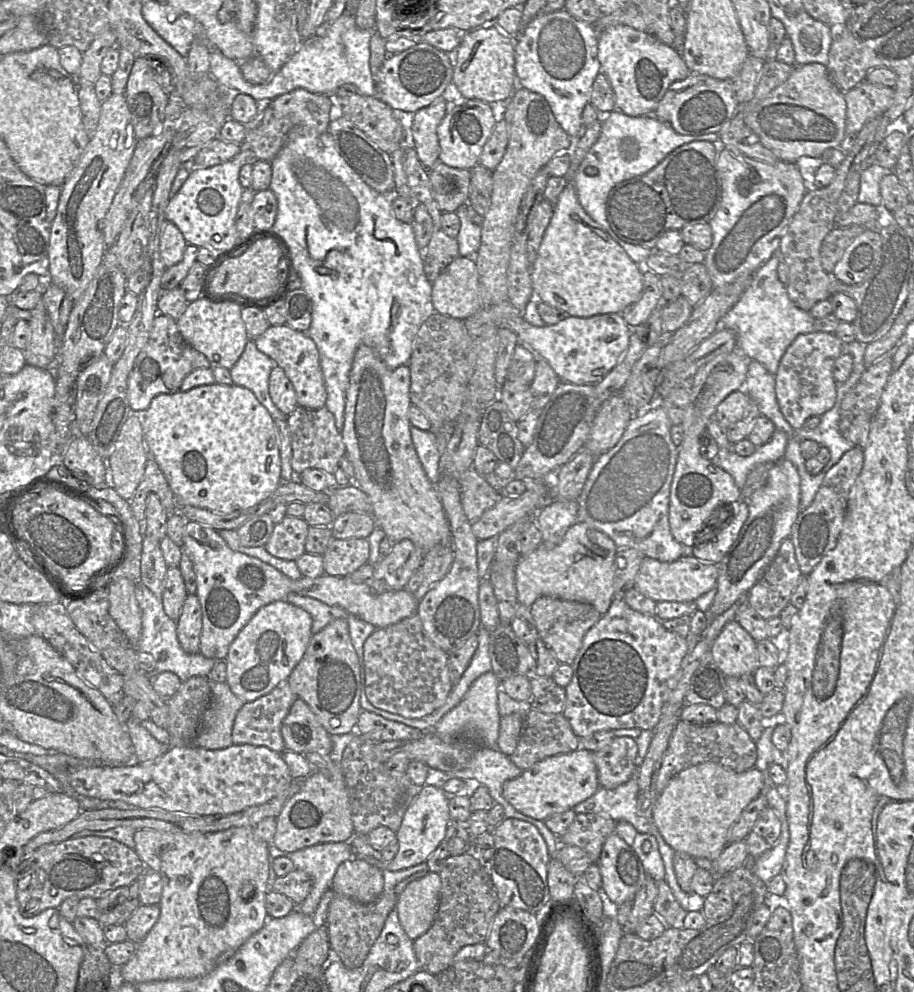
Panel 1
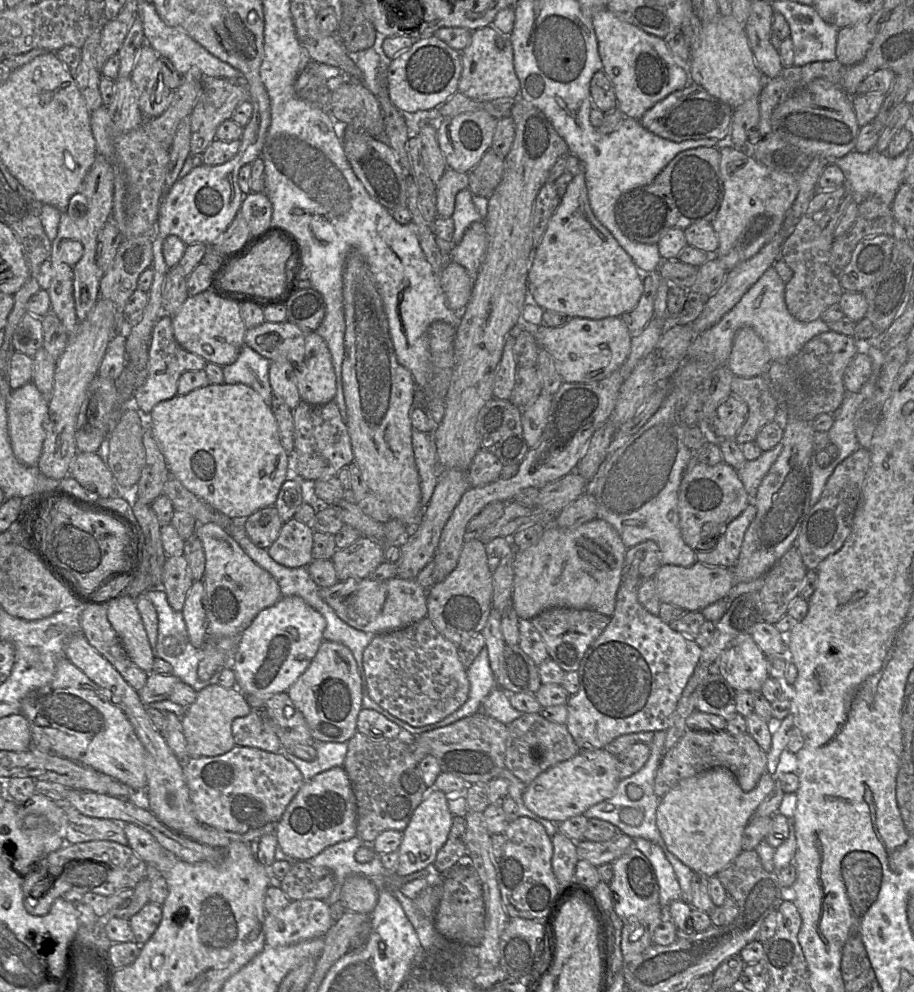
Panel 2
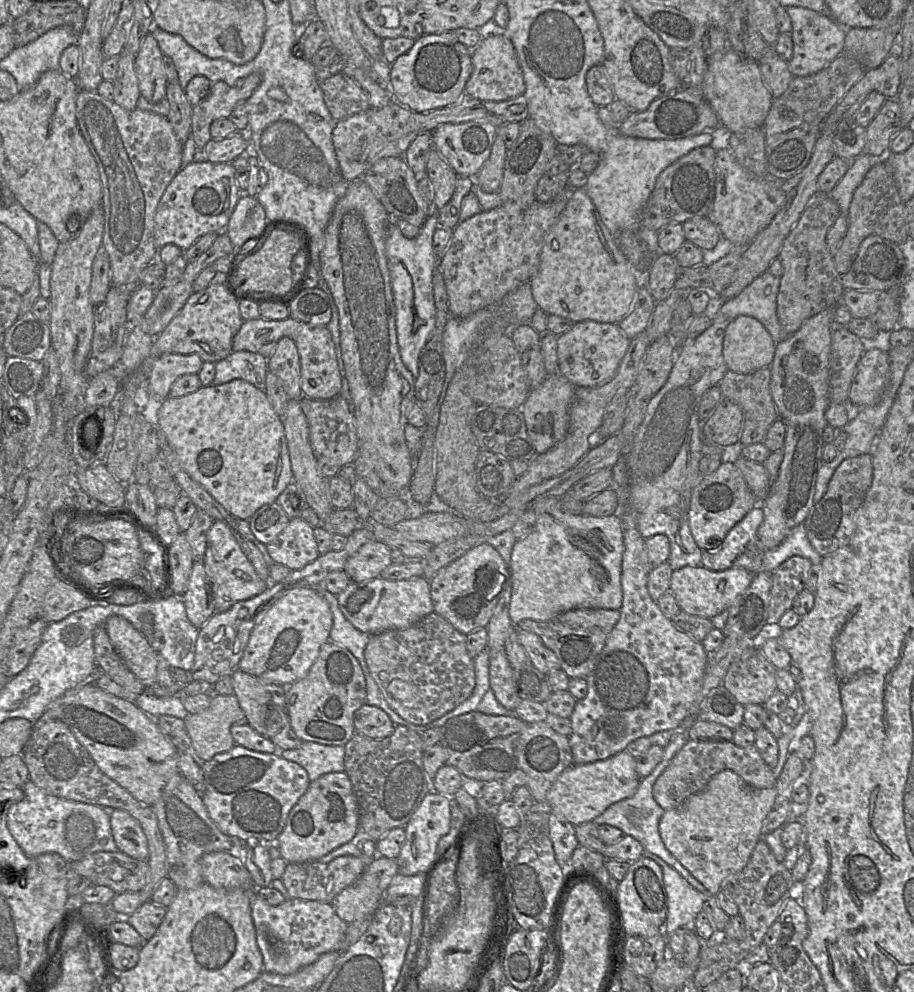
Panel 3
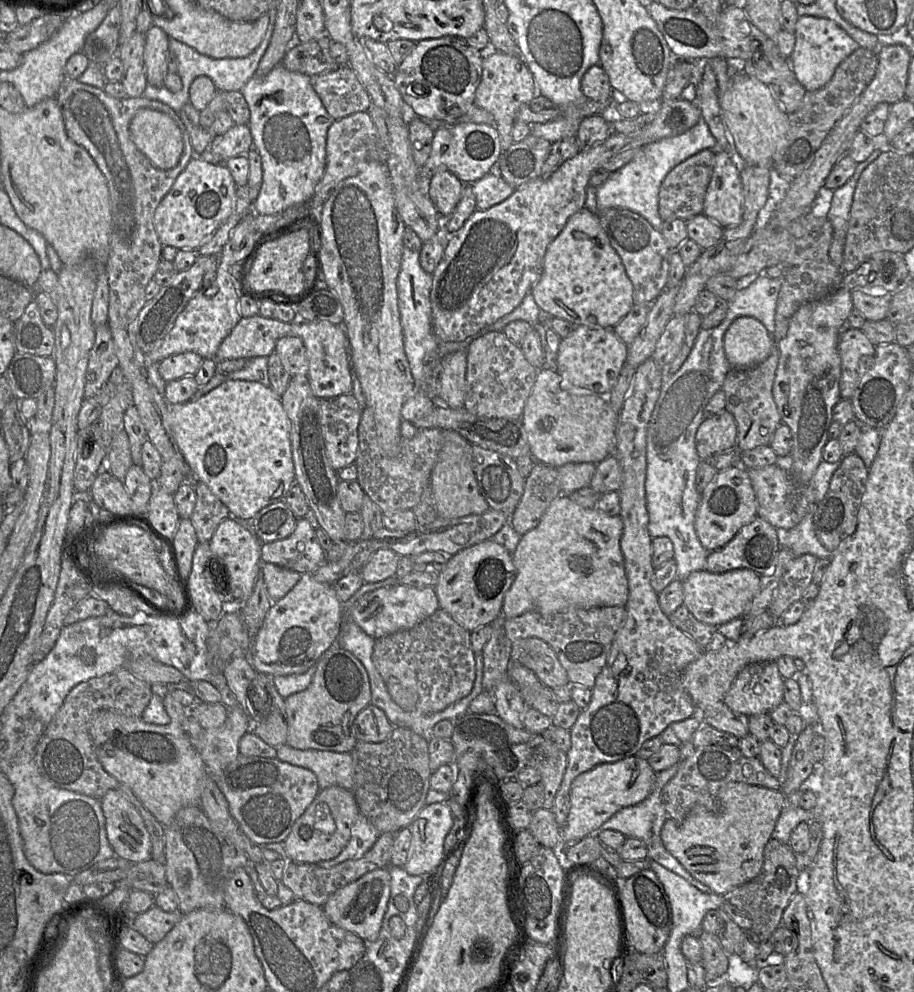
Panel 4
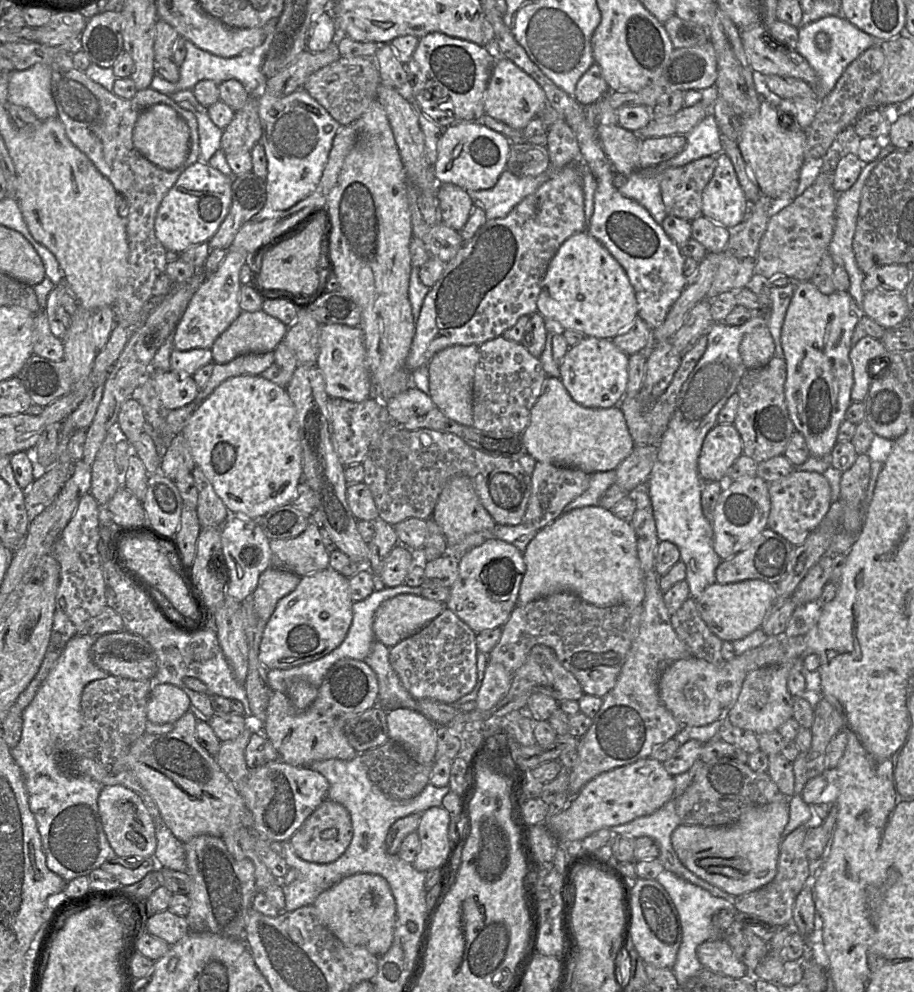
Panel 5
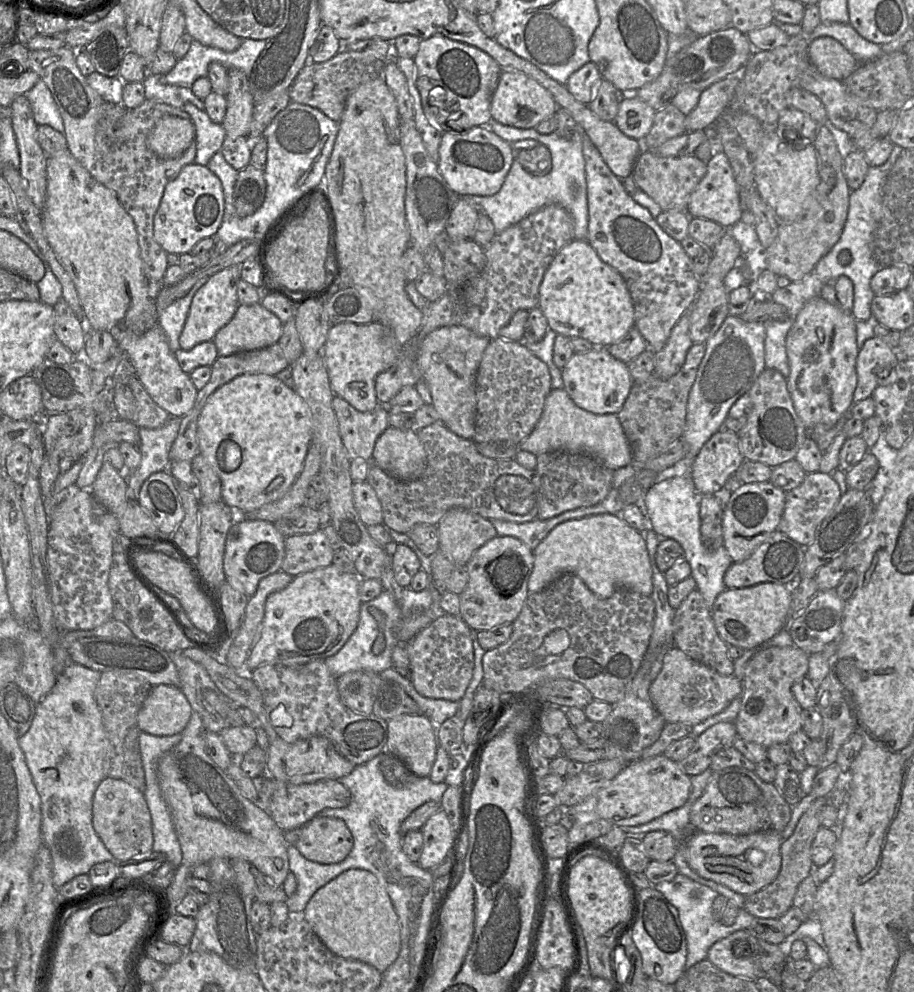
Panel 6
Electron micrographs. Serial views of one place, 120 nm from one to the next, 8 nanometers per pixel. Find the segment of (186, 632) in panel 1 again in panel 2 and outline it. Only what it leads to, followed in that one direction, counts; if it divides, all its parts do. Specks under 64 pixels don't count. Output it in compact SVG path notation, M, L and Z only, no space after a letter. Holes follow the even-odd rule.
M202 580L194 581L182 609L189 640L198 649L204 645L208 626L204 596L205 589Z

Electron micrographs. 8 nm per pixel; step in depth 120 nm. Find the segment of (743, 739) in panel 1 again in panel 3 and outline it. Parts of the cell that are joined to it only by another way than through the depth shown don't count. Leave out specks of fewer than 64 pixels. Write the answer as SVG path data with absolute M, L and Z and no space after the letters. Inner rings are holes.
M688 739L655 781L654 799L665 811L676 808L689 796L702 791L714 775L724 770L731 770L754 788L775 787L773 771L754 744L743 748L736 746L732 741Z

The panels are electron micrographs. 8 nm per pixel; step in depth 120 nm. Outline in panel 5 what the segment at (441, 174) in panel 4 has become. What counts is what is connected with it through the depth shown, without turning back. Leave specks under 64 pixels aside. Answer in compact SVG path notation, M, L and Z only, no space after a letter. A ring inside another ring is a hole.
M451 183L439 184L436 199L442 222L460 231L466 224L473 209L473 200L463 188Z

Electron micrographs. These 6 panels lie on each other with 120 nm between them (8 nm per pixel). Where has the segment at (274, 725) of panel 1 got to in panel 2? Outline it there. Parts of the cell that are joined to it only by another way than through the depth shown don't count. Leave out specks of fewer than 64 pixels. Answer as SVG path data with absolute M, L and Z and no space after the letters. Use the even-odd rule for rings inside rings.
M251 709L247 716L235 718L231 728L236 745L271 753L279 752L282 747L265 710Z

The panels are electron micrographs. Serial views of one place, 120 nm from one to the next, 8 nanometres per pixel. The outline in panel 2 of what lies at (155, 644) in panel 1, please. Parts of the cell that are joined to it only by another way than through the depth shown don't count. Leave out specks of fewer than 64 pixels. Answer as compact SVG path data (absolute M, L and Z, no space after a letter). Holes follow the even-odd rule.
M157 587L156 589L148 589L144 593L145 598L153 604L158 617L158 635L154 658L158 657L170 663L173 667L172 675L191 686L197 692L209 685L218 684L220 677L220 671L218 670L207 681L201 681L198 678L197 669L200 649L191 644L183 614L180 611L175 611L169 605L165 591L161 587Z

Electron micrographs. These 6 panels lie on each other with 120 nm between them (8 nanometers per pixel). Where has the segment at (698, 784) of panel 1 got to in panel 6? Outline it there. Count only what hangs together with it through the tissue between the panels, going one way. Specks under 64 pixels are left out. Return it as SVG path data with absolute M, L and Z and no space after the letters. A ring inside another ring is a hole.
M774 830L748 835L697 831L686 840L687 861L701 877L749 896L771 884L778 876L781 868L780 846L783 841L781 833Z

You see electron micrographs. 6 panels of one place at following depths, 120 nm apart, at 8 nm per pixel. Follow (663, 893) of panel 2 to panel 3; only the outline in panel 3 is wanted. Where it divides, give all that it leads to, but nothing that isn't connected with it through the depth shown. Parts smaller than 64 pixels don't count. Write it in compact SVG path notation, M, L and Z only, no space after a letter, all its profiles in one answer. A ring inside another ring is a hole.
M643 849L642 856L656 862L662 870L668 903L663 934L667 936L677 928L693 928L694 920L711 894L703 894L694 889L674 868L657 855Z

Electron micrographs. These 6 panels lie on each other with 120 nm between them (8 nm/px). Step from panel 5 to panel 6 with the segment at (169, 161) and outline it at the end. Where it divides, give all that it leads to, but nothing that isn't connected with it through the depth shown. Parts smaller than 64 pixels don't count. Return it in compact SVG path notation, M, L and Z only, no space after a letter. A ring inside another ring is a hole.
M177 116L161 117L147 137L148 148L159 158L179 158L195 139L190 119Z

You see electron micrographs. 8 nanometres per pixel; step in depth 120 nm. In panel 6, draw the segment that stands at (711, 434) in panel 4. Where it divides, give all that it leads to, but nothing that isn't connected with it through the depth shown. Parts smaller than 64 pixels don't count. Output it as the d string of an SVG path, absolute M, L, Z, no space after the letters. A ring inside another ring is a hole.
M721 429L702 446L691 477L700 495L714 495L733 477L745 458L736 433Z

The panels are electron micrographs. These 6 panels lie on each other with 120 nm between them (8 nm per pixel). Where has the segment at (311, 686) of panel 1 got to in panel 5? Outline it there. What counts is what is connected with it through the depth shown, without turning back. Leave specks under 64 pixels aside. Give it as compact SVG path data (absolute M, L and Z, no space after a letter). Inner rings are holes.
M343 658L327 672L314 702L305 710L298 710L281 692L270 696L266 718L263 723L264 736L272 743L278 759L296 767L308 767L313 762L340 759L350 761L357 751L350 745L345 725L353 717L378 704L378 679L365 661Z

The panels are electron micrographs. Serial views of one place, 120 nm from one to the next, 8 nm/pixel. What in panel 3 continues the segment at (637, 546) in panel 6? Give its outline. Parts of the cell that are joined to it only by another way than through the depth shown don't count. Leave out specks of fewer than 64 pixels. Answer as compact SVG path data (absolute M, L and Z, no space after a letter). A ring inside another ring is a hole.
M537 498L531 504L536 526L531 534L517 540L510 559L512 592L509 617L516 626L521 620L549 621L563 612L580 609L620 610L623 601L621 572L624 552L622 521L616 515L594 517L570 514L560 507L560 498Z

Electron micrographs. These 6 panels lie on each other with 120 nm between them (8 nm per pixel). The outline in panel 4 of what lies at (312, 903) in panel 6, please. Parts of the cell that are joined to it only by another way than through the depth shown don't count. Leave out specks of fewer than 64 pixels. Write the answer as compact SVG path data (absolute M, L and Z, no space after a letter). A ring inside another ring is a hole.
M388 867L376 869L338 889L323 906L323 911L335 926L356 934L364 941L374 942L379 937L390 891L391 876Z

